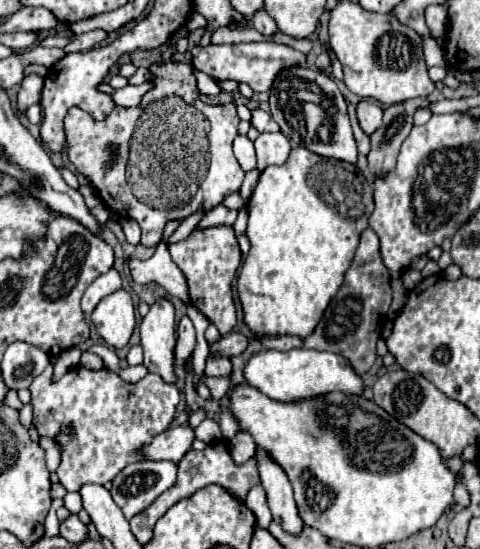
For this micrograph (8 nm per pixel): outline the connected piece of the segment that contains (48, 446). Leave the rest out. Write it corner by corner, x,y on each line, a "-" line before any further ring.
40,437
39,444
46,452
45,459
48,470
50,473
56,472
60,463
60,452
56,444
48,437

